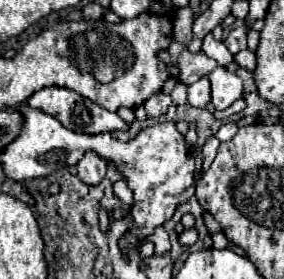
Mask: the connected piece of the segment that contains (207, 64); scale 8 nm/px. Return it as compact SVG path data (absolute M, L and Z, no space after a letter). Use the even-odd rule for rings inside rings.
M187 48L179 54L177 60L177 68L179 68L179 82L183 82L185 86L191 86L193 82L197 82L199 78L207 76L213 68L217 66L217 62L213 58L209 58L205 52L197 52L191 54Z

